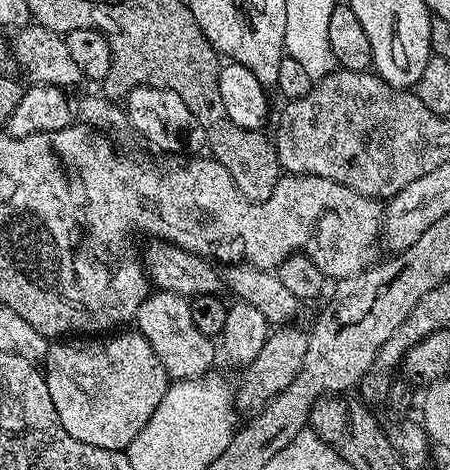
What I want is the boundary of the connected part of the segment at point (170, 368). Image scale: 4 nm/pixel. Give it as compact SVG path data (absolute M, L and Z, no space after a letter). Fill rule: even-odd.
M163 291L149 292L148 297L138 307L134 318L135 328L154 347L154 355L162 363L172 381L193 381L205 378L213 372L218 357L218 345L213 338L202 335L198 327L194 327L194 319L190 316L189 298L177 293Z

